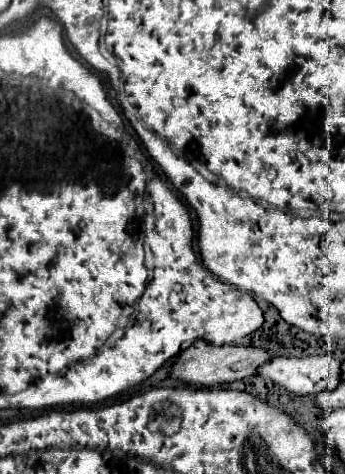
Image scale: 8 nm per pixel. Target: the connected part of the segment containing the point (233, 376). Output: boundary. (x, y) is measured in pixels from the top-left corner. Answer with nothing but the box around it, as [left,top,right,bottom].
[169,341,271,387]

